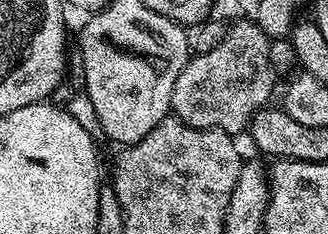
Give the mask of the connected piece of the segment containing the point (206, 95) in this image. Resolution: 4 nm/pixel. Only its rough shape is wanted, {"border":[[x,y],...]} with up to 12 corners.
{"border":[[238,20],[173,83],[171,113],[237,135],[270,102],[272,40]]}

